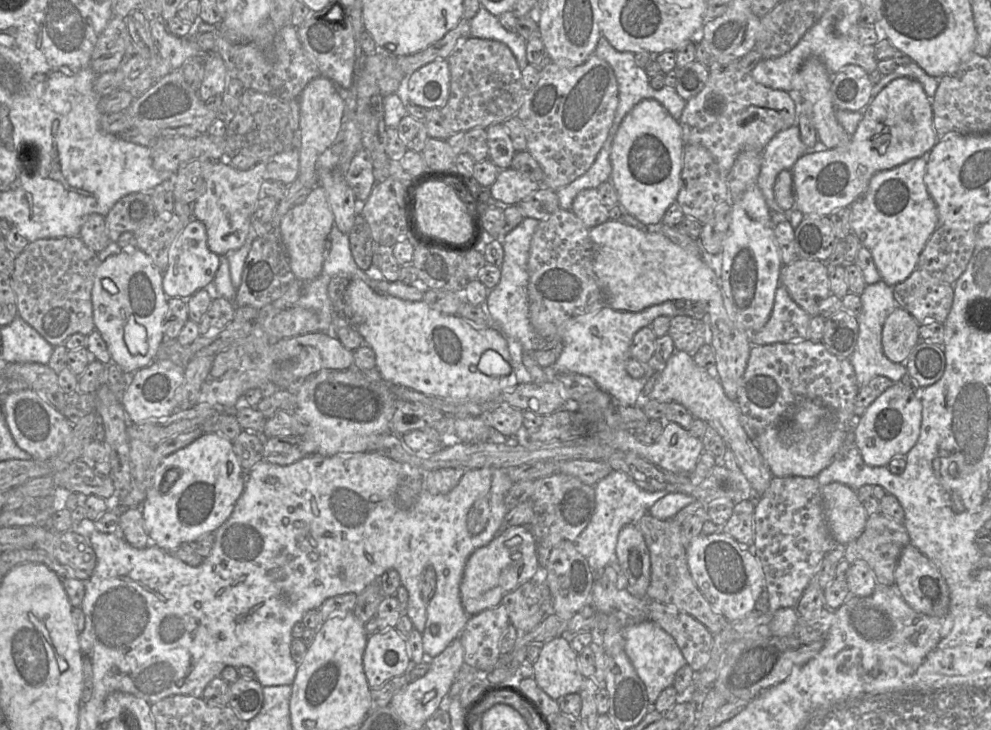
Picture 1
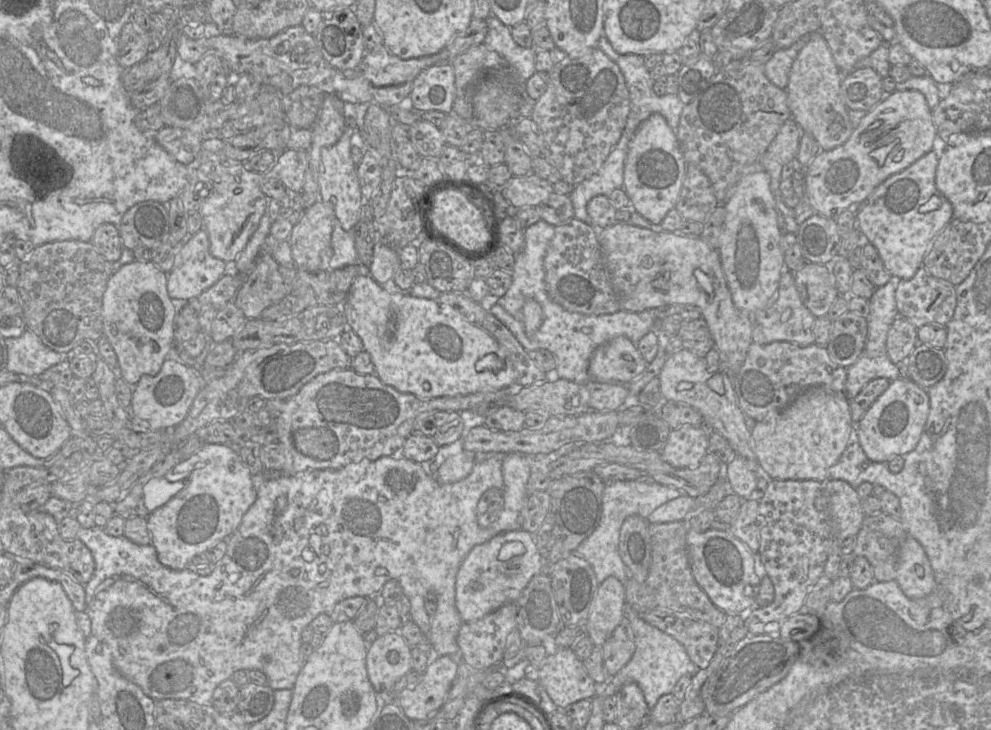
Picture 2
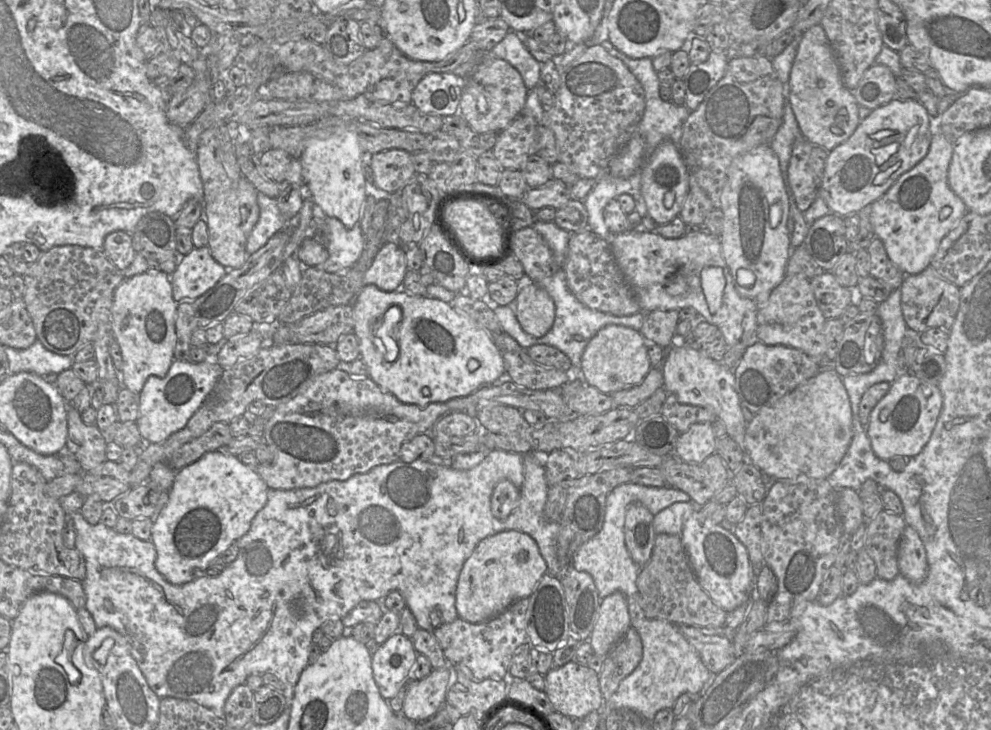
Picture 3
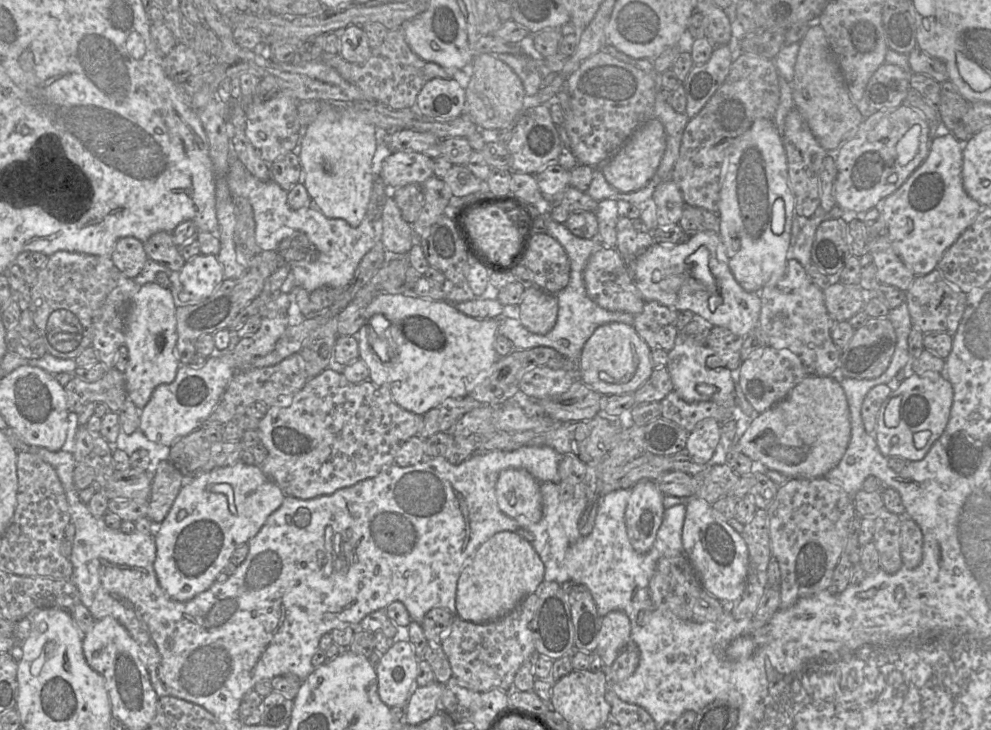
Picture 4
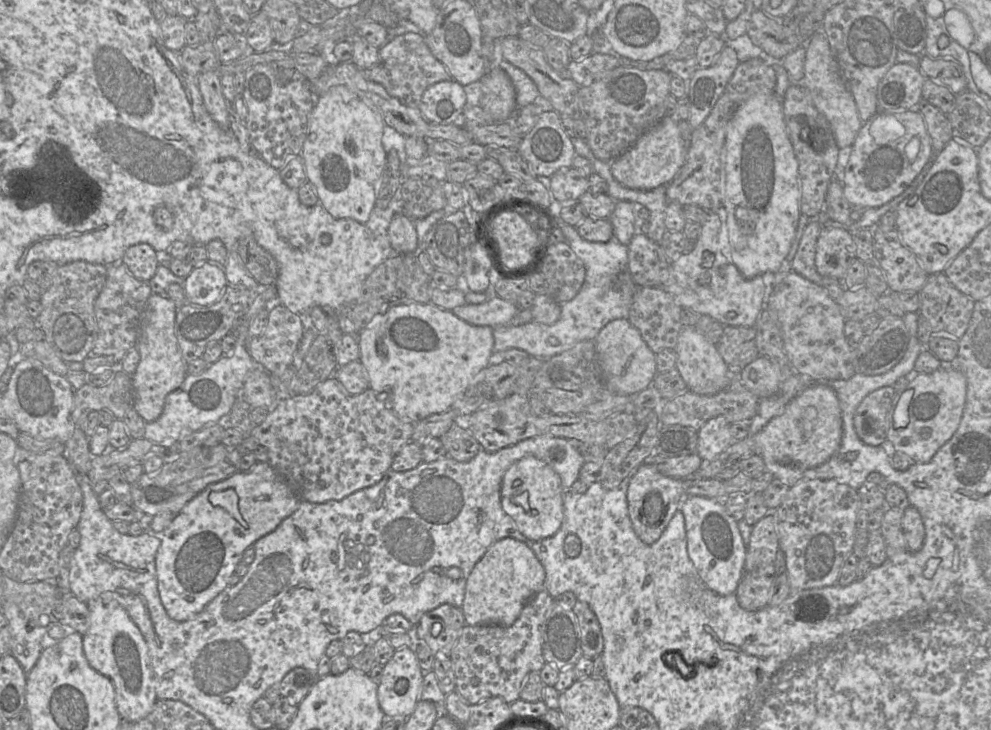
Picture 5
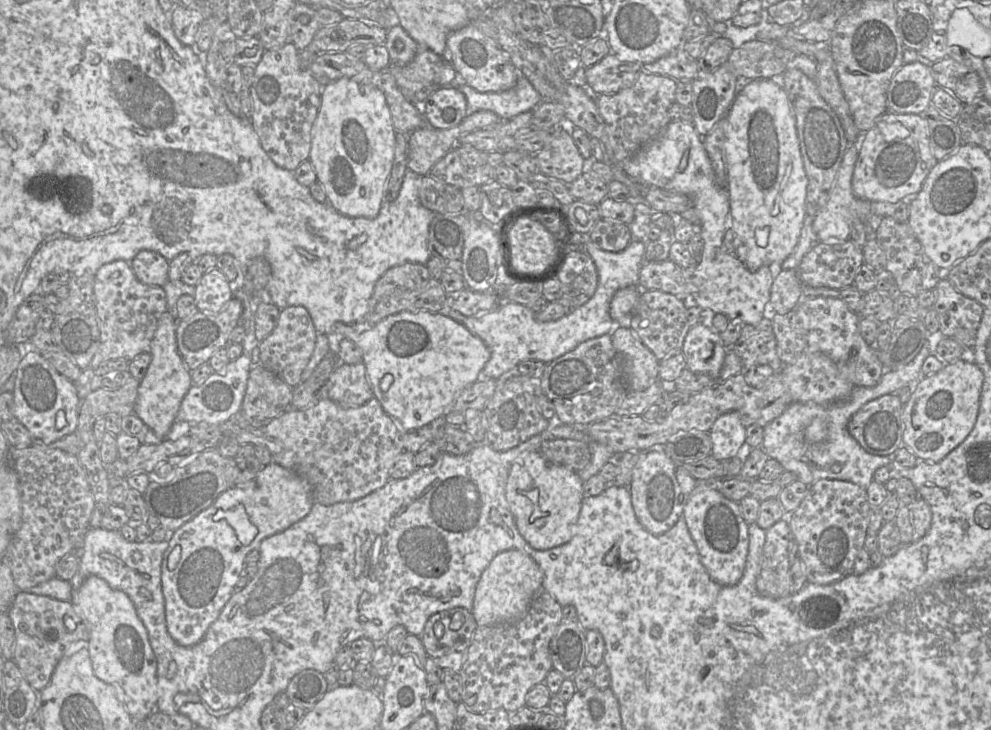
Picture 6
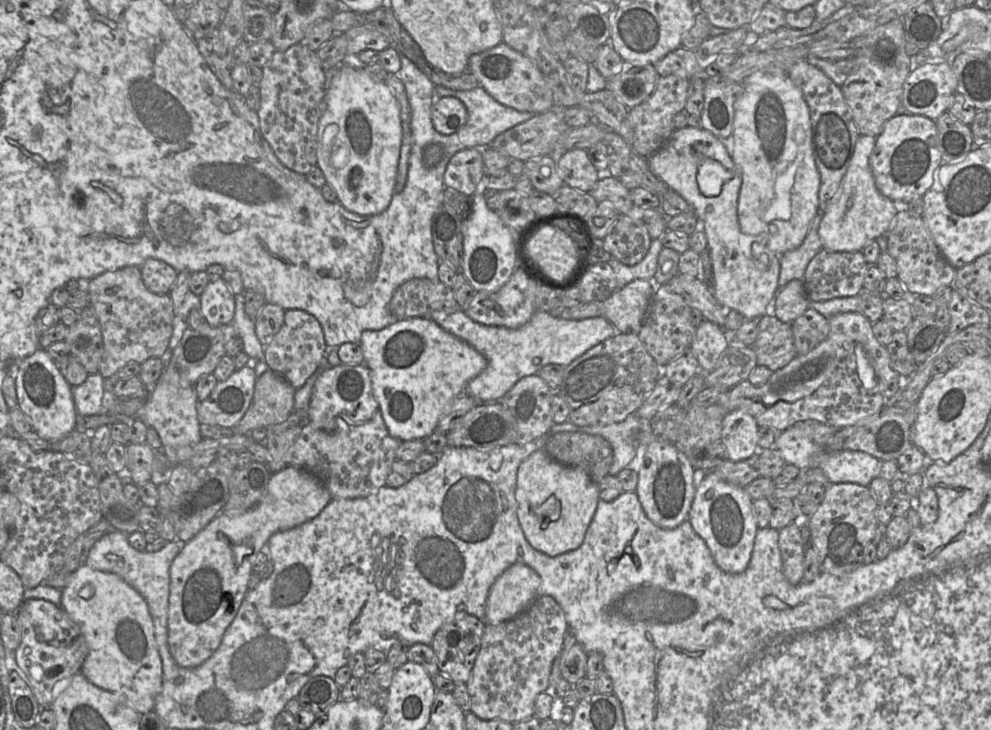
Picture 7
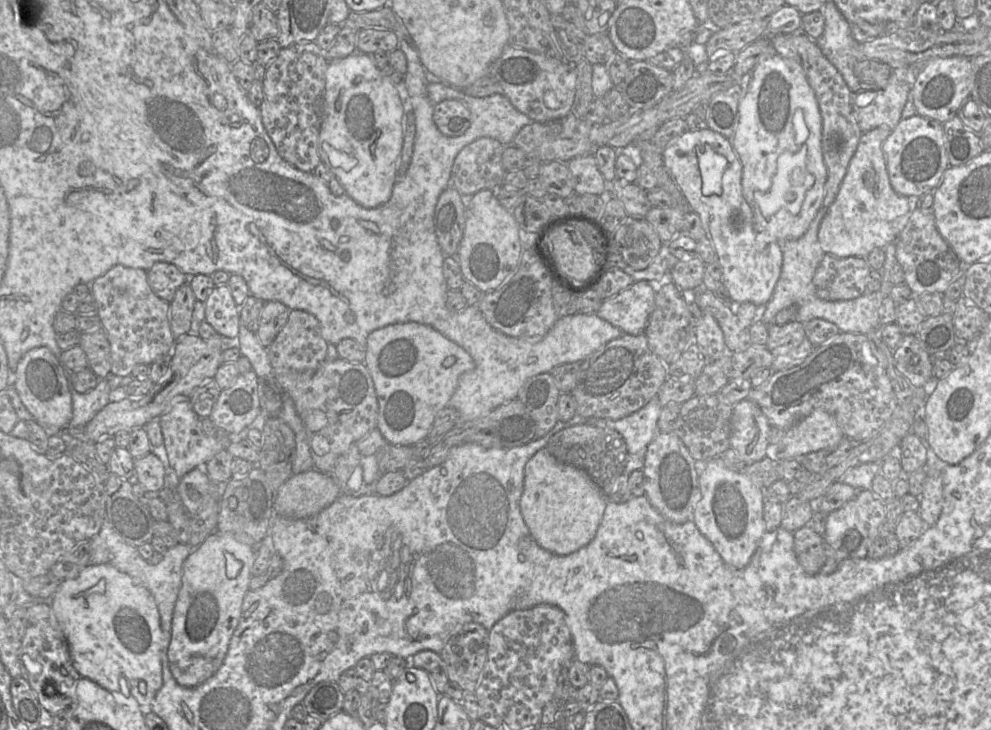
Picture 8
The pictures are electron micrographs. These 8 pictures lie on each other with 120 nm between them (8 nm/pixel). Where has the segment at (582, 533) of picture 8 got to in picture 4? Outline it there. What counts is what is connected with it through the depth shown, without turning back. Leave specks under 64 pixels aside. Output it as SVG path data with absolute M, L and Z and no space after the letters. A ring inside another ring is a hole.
M524 469L502 471L496 483L500 510L521 525L537 523L542 518L540 482Z

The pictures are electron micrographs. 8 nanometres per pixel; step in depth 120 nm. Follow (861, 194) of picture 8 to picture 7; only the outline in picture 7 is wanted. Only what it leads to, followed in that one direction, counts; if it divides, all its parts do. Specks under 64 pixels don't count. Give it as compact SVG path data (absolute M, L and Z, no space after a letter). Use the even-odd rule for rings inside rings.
M860 135L841 185L822 215L818 234L823 248L835 252L863 251L863 248L880 235L887 235L898 213L894 202L877 189L870 167L870 155L876 137Z

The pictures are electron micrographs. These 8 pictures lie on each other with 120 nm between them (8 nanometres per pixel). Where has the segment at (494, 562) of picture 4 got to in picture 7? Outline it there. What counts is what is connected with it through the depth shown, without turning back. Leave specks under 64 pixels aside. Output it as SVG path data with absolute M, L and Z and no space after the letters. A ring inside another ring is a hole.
M515 563L504 571L489 590L485 625L497 625L523 613L538 597L540 576L529 566Z

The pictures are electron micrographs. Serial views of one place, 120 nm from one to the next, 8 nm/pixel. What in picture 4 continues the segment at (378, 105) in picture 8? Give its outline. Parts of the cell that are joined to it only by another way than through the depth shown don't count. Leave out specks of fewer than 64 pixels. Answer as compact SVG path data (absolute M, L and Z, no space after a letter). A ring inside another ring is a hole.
M344 108L325 109L305 126L297 147L297 155L303 171L303 184L319 210L326 217L343 219L355 228L366 217L376 178L372 171L372 159L377 148L376 127L364 115L343 110Z

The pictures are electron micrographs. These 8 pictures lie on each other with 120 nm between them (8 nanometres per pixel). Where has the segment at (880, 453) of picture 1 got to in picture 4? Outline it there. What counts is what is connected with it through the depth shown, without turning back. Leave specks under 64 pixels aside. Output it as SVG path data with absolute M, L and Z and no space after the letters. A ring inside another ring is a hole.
M913 373L892 391L882 404L874 438L886 457L899 456L908 462L922 460L944 432L951 414L954 390L945 373Z

